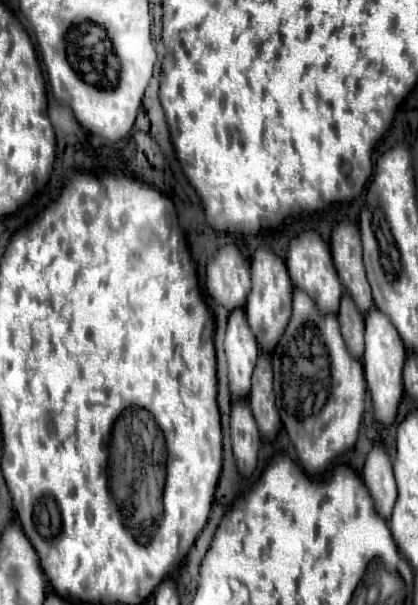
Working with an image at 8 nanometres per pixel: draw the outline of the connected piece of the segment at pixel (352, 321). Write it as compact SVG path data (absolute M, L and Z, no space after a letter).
M346 292L342 294L338 320L348 350L360 358L364 352L364 316L362 312L358 312L358 306L354 304L354 300L350 300Z

